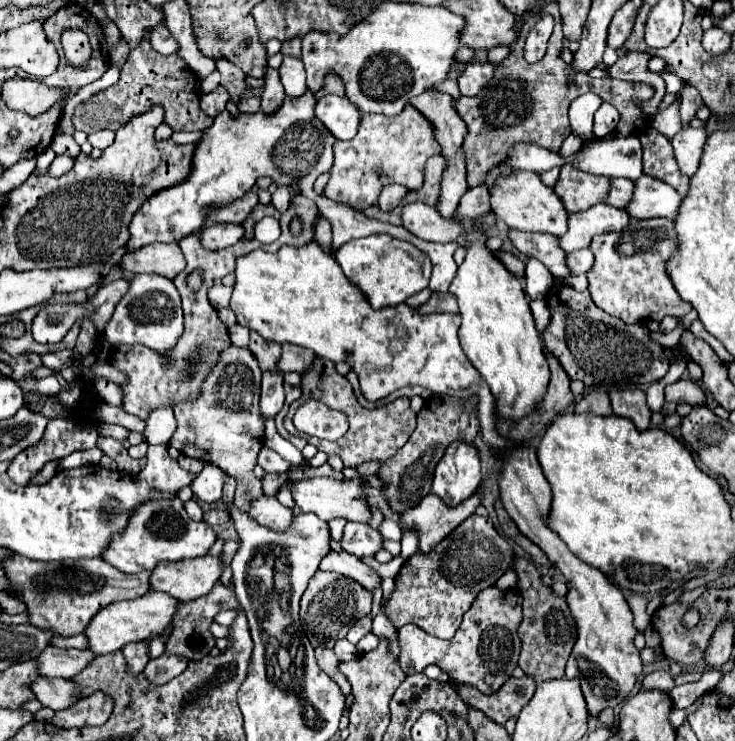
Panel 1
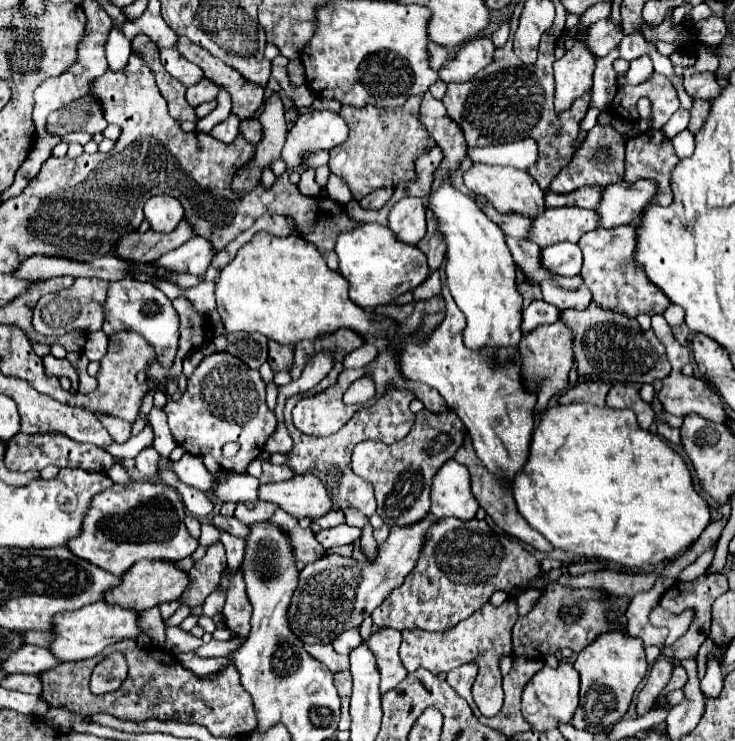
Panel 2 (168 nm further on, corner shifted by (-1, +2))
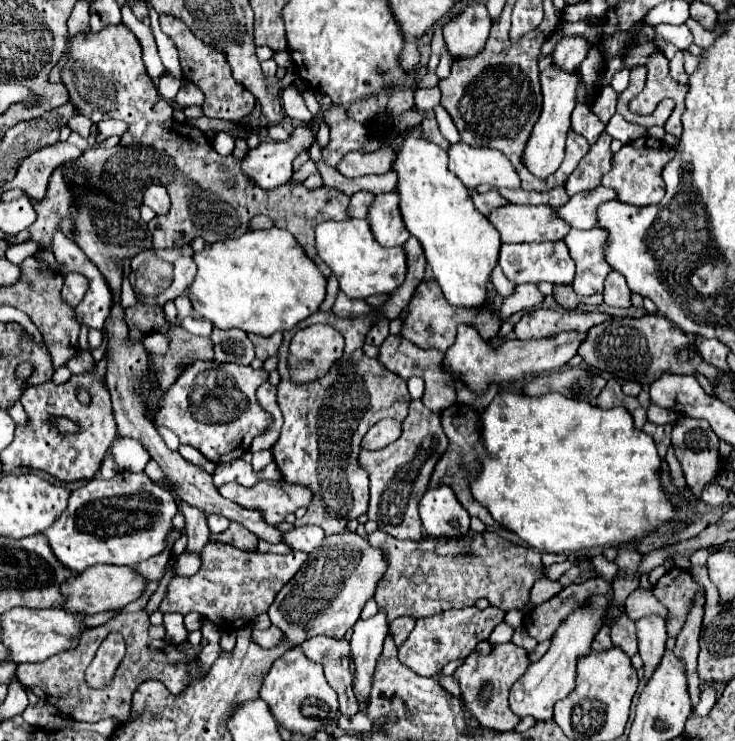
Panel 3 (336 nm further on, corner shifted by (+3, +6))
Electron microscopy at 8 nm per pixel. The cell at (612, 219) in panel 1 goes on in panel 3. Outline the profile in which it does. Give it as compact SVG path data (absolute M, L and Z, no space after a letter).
M505 205L491 213L489 221L499 231L503 243L533 243L565 239L571 225L549 205Z

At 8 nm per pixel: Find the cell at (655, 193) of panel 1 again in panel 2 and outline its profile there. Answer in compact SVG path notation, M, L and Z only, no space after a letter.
M637 181L637 183L615 183L603 189L603 197L595 207L599 213L599 227L613 229L619 225L629 225L635 221L643 209L651 203L657 187L653 181Z

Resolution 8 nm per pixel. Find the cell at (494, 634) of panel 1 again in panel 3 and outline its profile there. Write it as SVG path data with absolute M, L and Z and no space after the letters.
M467 607L467 609L451 609L451 611L443 611L439 615L433 615L433 617L423 617L415 623L413 631L409 633L407 641L399 647L399 661L407 667L411 667L417 675L433 675L439 673L443 669L443 665L447 665L449 661L455 661L459 657L467 657L471 651L475 651L475 645L479 641L487 641L487 637L491 635L491 631L503 623L503 617L505 617L505 611L499 609L499 607L487 607L487 609L477 609L477 607Z

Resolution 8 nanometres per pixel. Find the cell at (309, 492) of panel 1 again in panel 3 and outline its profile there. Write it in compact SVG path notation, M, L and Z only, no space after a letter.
M259 481L253 487L227 483L219 487L219 493L243 507L261 509L265 521L271 525L285 521L287 513L295 513L299 507L307 507L311 503L309 487L299 483L291 485L287 481Z

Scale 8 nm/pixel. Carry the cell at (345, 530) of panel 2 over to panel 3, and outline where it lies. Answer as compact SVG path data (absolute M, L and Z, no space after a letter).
M299 525L299 527L293 527L283 537L283 541L291 549L305 551L305 553L311 553L313 549L317 549L323 539L325 539L325 531L321 527L317 527L317 525Z

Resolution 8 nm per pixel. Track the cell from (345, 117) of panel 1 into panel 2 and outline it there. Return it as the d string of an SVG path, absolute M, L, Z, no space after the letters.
M309 111L299 115L295 125L287 133L287 141L281 149L281 159L287 169L299 169L307 155L317 151L329 151L347 139L347 123L341 115L329 111Z

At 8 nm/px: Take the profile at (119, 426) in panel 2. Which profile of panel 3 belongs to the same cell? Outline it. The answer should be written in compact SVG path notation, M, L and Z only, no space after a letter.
M108 453L103 459L103 463L101 463L99 475L101 475L103 479L111 479L115 473L117 473L117 463L115 463L115 459Z

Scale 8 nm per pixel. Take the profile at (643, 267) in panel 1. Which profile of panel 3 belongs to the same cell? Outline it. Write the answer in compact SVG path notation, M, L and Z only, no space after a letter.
M595 227L591 231L571 229L571 233L563 239L569 247L573 261L577 263L573 289L579 295L593 295L603 291L603 281L611 271L611 265L605 261L607 237L607 229Z

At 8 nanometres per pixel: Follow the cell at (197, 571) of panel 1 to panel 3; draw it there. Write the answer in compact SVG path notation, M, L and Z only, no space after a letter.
M95 565L85 569L83 573L71 577L67 585L63 585L63 593L67 593L67 605L63 609L95 615L101 611L123 609L131 601L137 601L147 589L147 579L133 567L119 567L119 565Z

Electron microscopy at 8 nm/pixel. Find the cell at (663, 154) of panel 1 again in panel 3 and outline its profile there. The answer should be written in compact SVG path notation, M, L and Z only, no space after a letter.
M643 135L627 145L623 145L615 153L615 165L607 177L603 177L605 187L613 187L617 191L617 199L629 205L655 205L665 197L665 185L661 179L661 169L675 157L675 149L667 145L661 139L655 139L651 135Z

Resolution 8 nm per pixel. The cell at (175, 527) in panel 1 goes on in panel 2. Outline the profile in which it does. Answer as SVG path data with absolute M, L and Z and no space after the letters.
M135 481L131 485L113 485L91 501L91 509L83 519L83 533L67 543L75 557L91 561L93 565L123 575L139 559L179 561L193 555L199 539L199 521L187 515L181 497L173 487L151 481Z

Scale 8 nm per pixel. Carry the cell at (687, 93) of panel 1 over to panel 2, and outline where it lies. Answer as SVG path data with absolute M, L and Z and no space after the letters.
M693 67L683 69L683 87L691 97L711 101L719 95L719 83L715 81L715 75L709 71L695 71Z

